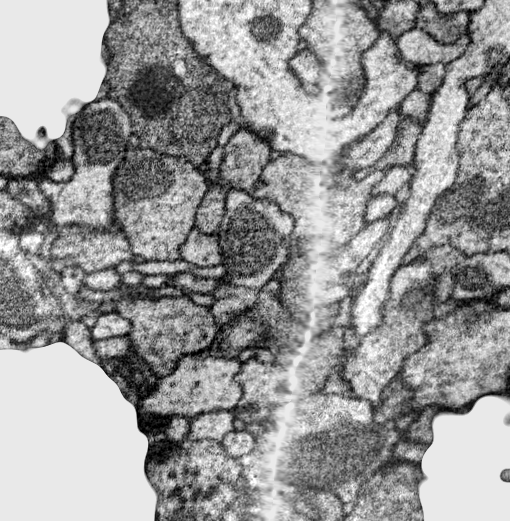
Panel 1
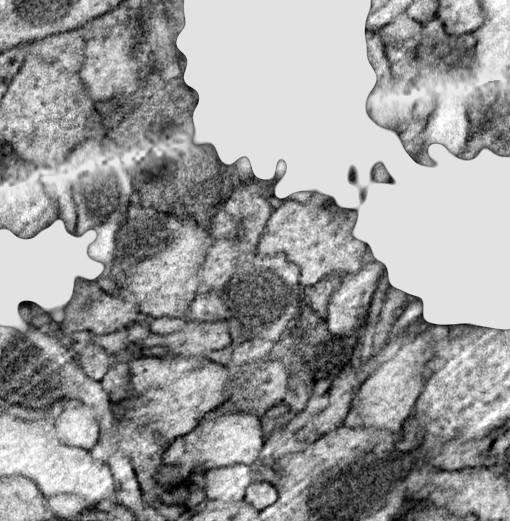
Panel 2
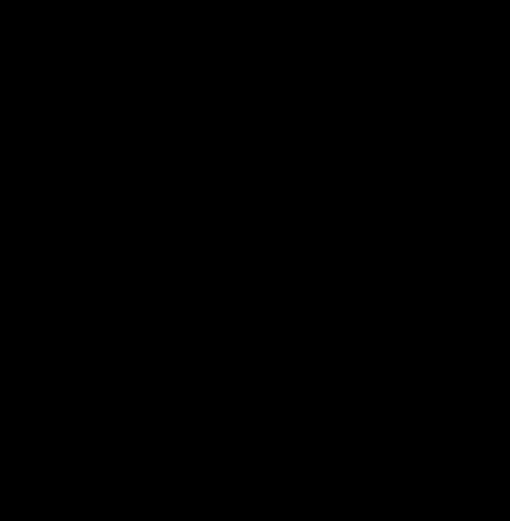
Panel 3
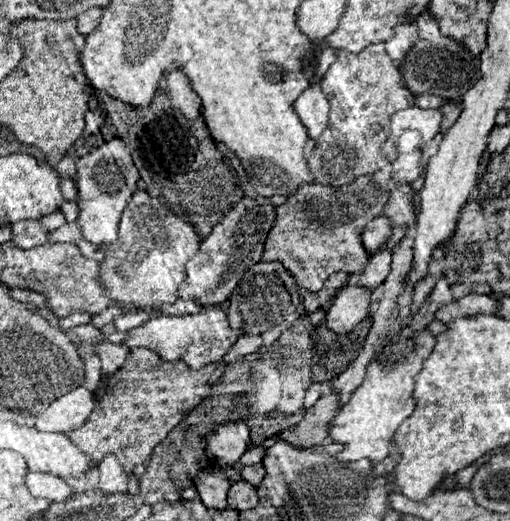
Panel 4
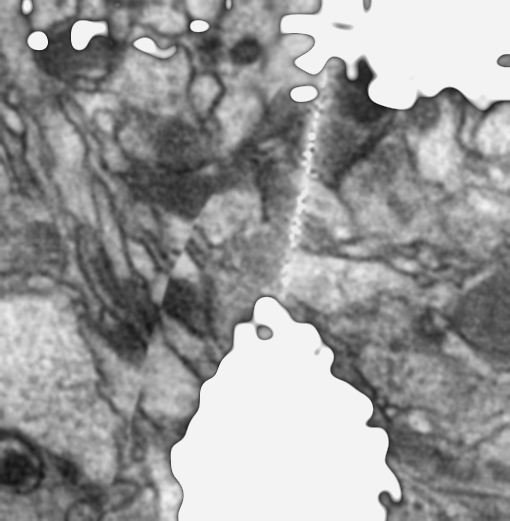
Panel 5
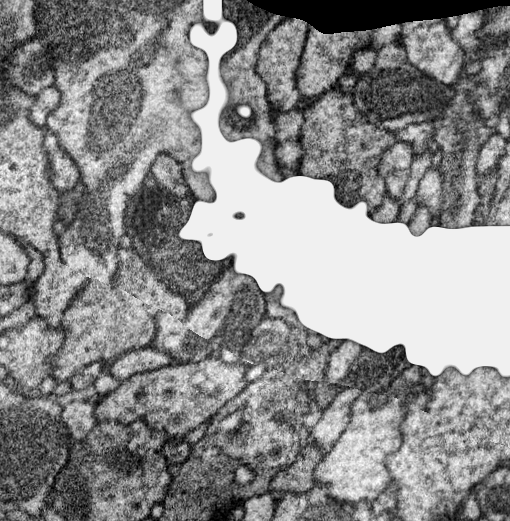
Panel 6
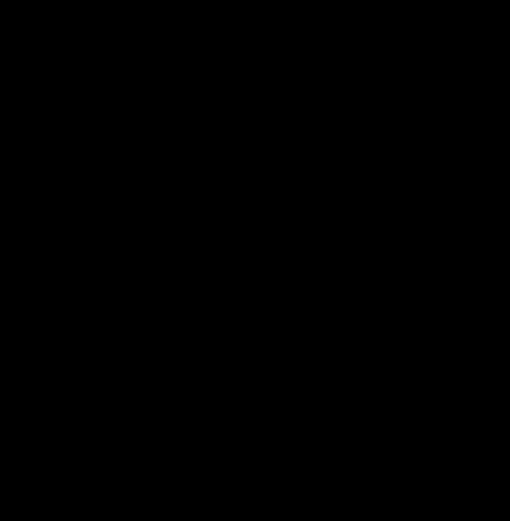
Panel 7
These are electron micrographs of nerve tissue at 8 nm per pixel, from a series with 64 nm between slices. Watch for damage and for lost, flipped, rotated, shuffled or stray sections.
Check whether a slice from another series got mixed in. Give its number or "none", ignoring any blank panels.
none

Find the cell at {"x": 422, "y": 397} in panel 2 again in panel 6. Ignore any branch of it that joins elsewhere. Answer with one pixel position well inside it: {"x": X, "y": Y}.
{"x": 501, "y": 397}

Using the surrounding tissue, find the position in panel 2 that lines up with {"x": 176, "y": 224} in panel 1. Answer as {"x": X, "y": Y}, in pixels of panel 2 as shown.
{"x": 184, "y": 282}

